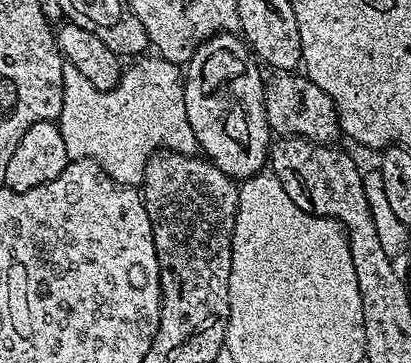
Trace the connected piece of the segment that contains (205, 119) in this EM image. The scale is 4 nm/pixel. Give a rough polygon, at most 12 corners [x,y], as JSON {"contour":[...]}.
{"contour":[[230,32],[186,65],[199,151],[237,182],[270,160],[266,80]]}

